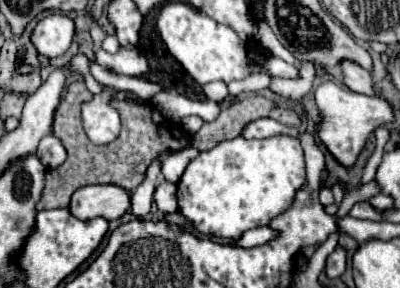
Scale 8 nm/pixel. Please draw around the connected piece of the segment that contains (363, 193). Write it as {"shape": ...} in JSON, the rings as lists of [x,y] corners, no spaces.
{"shape":[[[370,181],[370,183],[362,185],[358,191],[352,191],[352,193],[348,193],[348,195],[344,195],[342,205],[340,205],[340,209],[338,209],[336,215],[338,215],[338,217],[348,215],[348,211],[352,209],[354,203],[364,201],[364,199],[370,199],[370,197],[374,197],[374,195],[378,195],[378,193],[380,193],[380,185],[378,185],[376,181]]]}

